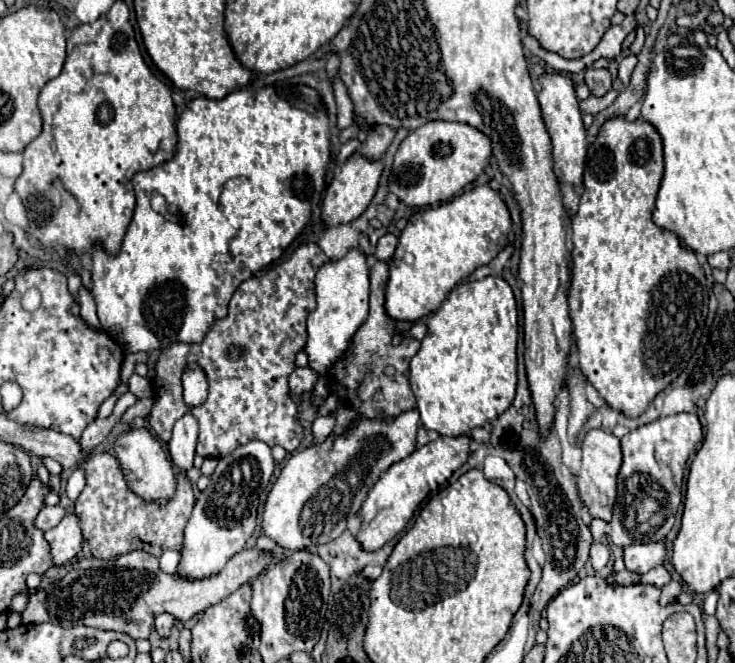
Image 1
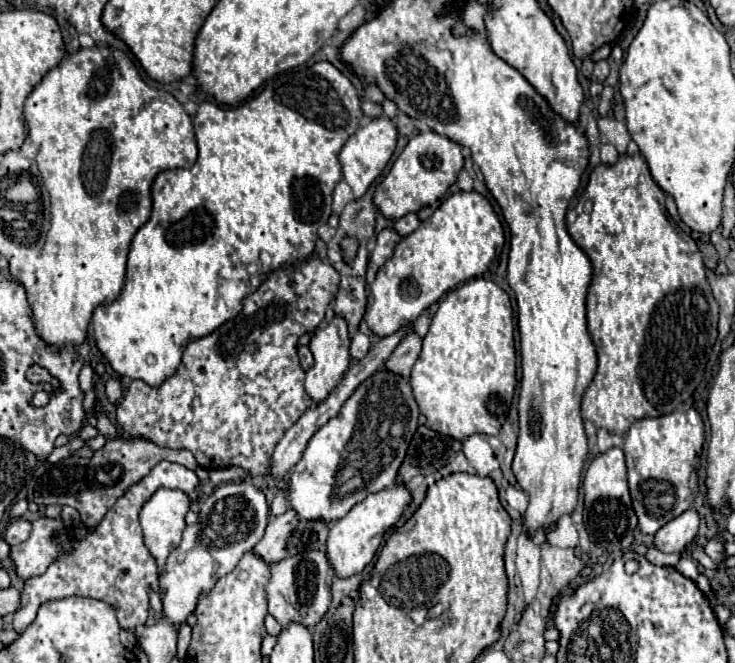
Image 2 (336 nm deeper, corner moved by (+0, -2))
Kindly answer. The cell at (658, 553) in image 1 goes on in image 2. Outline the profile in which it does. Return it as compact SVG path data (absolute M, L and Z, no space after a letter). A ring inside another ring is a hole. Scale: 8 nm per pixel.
M694 509L684 511L654 535L654 547L662 553L682 553L686 545L696 537L698 523L700 519Z

